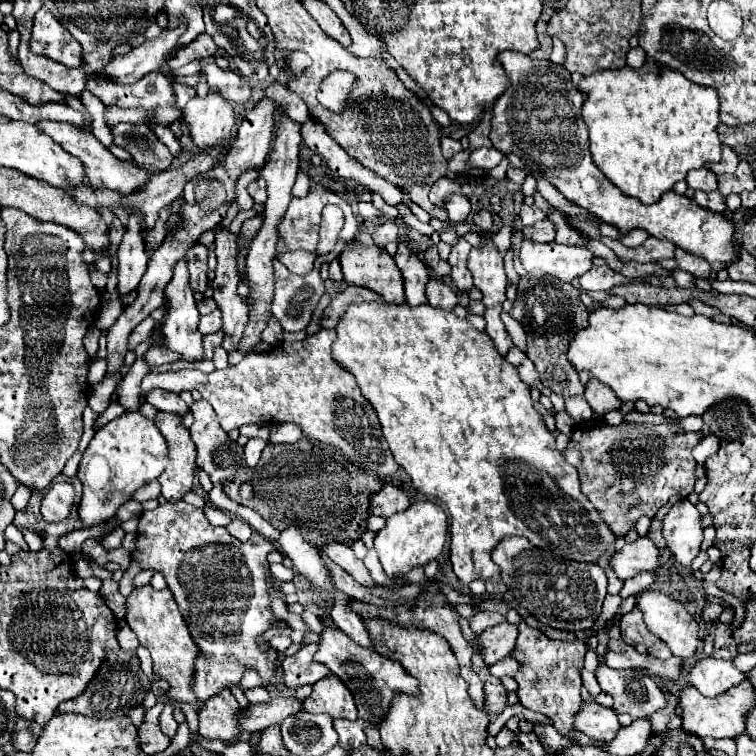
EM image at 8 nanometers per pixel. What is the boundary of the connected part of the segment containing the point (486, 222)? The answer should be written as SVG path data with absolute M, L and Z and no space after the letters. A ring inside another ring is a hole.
M480 211L476 217L474 217L474 225L478 227L478 231L484 235L490 231L492 227L492 215L488 211Z

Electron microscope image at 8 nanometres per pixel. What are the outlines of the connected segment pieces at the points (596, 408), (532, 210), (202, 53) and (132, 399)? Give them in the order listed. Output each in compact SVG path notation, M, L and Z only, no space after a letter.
M590 379L590 381L586 383L584 397L586 397L586 401L590 403L596 419L602 419L608 411L614 411L616 407L622 405L622 403L616 399L616 395L612 393L610 387L602 385L602 383L596 381L596 379Z
M524 203L524 205L520 207L520 211L518 211L518 217L520 217L520 223L522 223L524 227L528 227L528 225L534 225L536 221L544 219L546 213L540 211L536 205L526 205L526 203Z
M202 33L198 39L194 39L192 43L180 47L176 51L176 55L168 61L168 67L170 69L178 69L186 63L192 63L192 61L200 61L200 59L206 59L210 55L214 55L218 51L218 45L214 43L214 39L208 35L208 33Z
M138 357L134 361L134 365L130 367L130 371L122 377L122 381L118 383L118 403L124 409L138 409L140 403L140 383L142 379L150 373L150 365L142 361L142 357Z

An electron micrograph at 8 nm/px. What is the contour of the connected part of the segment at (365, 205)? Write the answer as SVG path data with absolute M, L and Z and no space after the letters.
M360 202L357 213L364 219L373 219L384 216L384 213L373 206L371 202Z

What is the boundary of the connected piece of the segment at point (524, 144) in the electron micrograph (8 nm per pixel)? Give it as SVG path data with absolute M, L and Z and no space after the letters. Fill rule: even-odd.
M502 51L498 55L510 87L500 95L492 107L490 141L502 153L518 155L526 167L538 177L548 179L566 199L594 213L608 225L626 233L630 229L644 229L652 237L672 241L688 253L702 255L712 271L724 269L736 259L734 225L720 213L702 209L694 199L668 191L654 205L642 205L636 199L620 193L592 163L588 149L588 129L580 107L586 99L582 91L572 85L570 73L562 65L550 61L534 61L528 55Z

